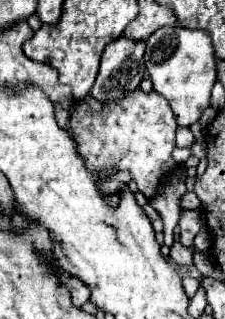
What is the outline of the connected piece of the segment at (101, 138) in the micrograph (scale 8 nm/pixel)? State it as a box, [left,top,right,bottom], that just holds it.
[69,89,181,199]

